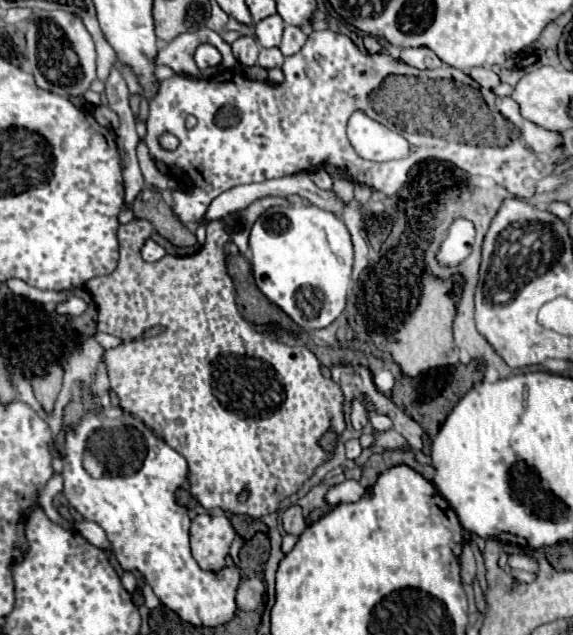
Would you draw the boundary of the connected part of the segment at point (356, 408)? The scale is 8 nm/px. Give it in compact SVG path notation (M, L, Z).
M355 400L355 402L353 402L353 414L351 414L351 424L353 424L353 428L355 428L355 430L361 430L367 422L369 422L369 420L367 420L367 416L365 416L365 412L363 412L363 406Z

